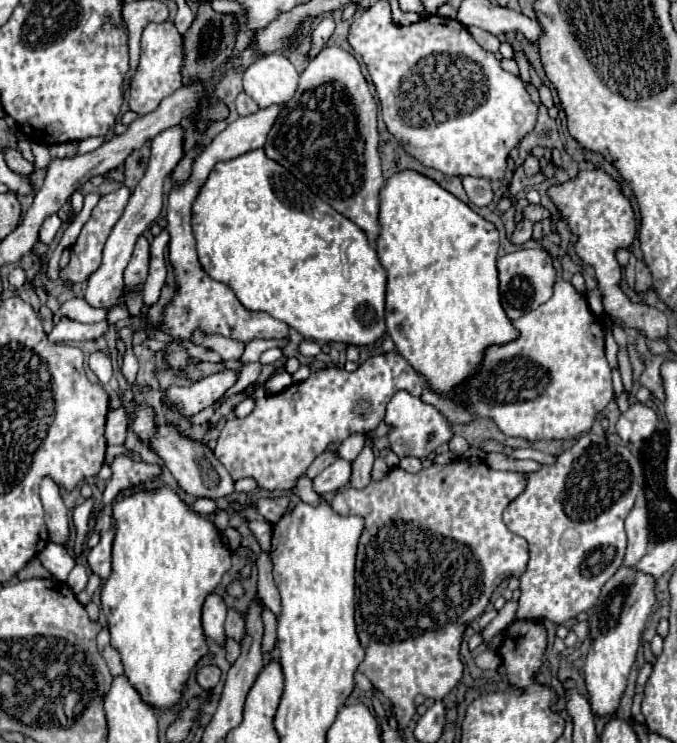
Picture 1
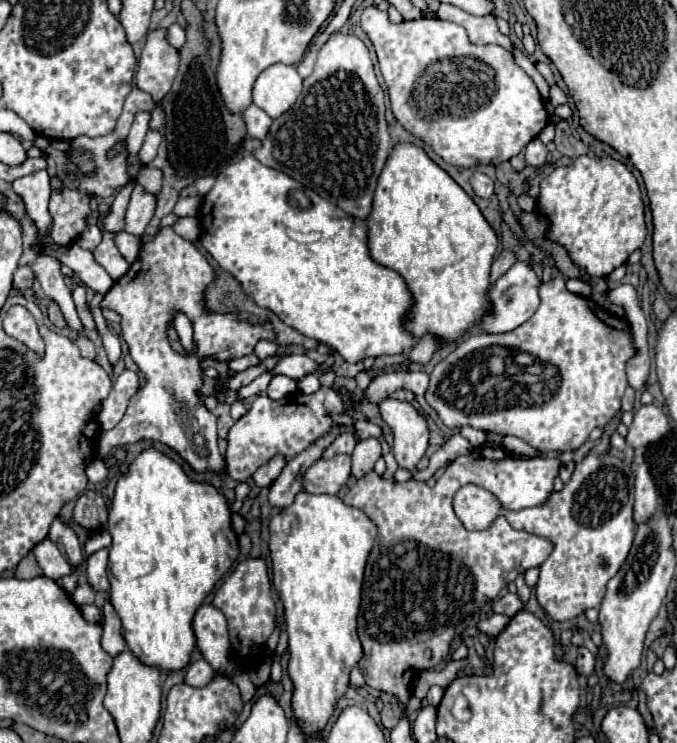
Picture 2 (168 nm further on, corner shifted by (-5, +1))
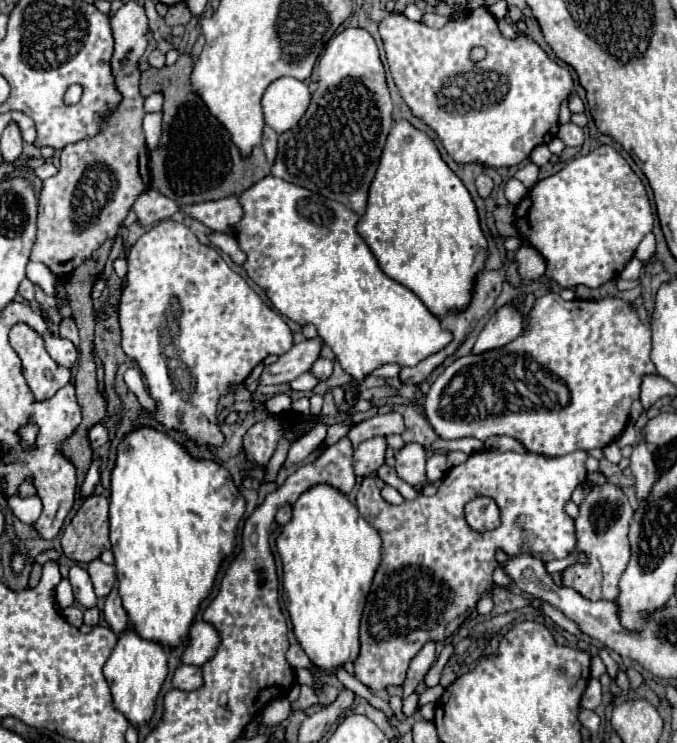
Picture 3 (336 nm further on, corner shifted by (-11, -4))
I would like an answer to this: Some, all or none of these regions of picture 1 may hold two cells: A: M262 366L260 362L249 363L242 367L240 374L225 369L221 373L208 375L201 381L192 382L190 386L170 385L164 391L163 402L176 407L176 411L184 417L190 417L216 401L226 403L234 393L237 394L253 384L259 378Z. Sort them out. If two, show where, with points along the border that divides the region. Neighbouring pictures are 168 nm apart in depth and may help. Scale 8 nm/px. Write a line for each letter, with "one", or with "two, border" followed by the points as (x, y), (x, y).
A: two, border (239, 374), (231, 386), (221, 395), (221, 399)

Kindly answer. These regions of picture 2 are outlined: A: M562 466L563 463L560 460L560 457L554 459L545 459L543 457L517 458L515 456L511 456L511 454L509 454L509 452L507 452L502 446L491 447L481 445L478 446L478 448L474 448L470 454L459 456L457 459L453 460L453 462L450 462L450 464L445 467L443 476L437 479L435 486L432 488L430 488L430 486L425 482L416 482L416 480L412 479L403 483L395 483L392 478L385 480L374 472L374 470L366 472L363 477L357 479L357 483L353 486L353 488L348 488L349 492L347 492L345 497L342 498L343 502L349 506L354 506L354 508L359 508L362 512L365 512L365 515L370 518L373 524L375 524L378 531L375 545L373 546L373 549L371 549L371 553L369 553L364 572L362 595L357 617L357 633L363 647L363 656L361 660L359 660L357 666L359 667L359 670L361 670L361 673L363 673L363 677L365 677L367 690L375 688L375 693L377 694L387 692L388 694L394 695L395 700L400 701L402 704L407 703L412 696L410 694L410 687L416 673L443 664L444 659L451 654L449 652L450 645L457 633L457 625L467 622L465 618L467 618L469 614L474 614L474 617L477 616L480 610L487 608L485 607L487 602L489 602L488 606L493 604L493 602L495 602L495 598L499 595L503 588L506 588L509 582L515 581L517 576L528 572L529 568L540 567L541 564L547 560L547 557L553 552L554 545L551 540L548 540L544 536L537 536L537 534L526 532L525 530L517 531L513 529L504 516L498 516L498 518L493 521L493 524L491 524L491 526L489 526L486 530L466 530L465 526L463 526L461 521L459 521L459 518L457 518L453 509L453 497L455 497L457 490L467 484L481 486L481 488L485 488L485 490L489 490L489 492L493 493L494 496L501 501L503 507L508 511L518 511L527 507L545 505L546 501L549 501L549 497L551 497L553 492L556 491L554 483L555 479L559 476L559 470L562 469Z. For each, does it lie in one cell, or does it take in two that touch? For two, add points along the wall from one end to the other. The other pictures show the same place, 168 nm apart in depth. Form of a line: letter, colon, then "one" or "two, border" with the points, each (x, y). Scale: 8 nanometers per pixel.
A: one

